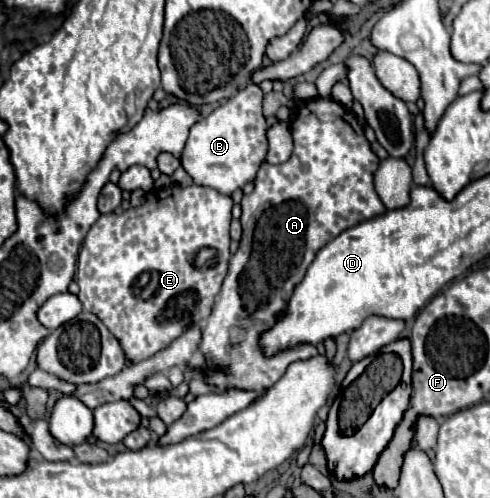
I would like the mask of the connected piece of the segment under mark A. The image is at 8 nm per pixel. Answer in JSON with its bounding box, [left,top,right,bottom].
[201,97,385,391]

